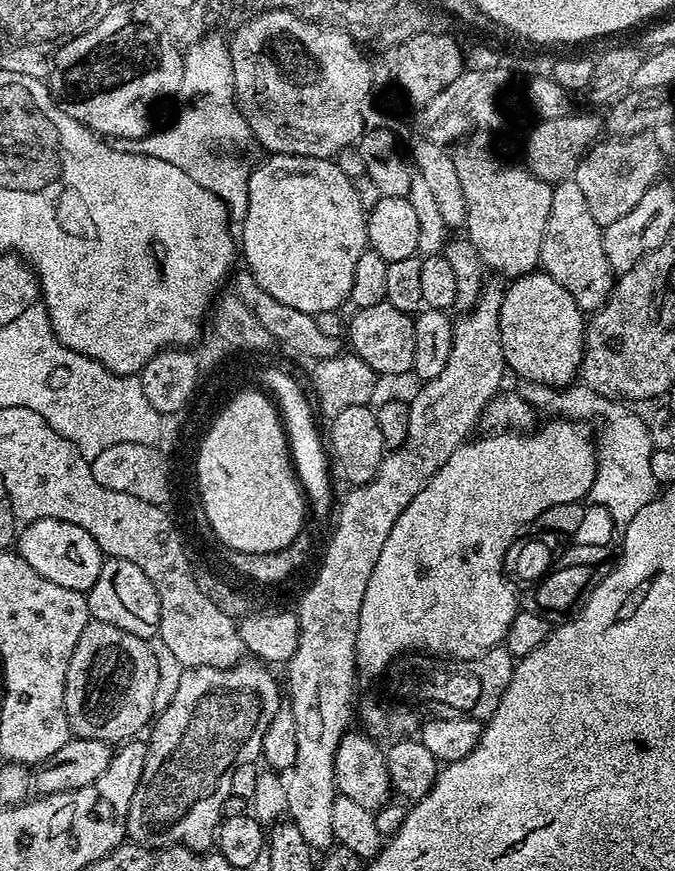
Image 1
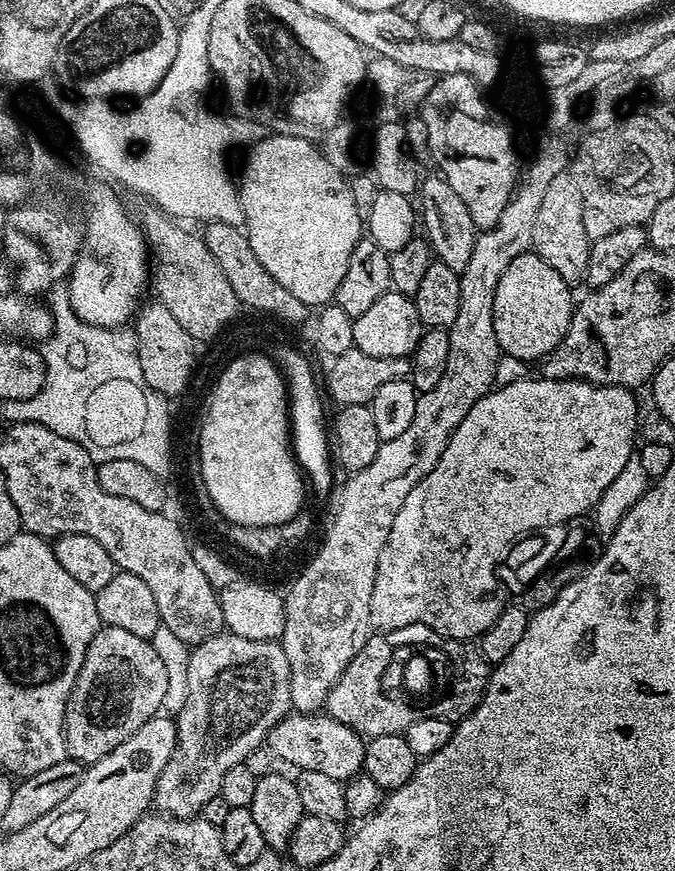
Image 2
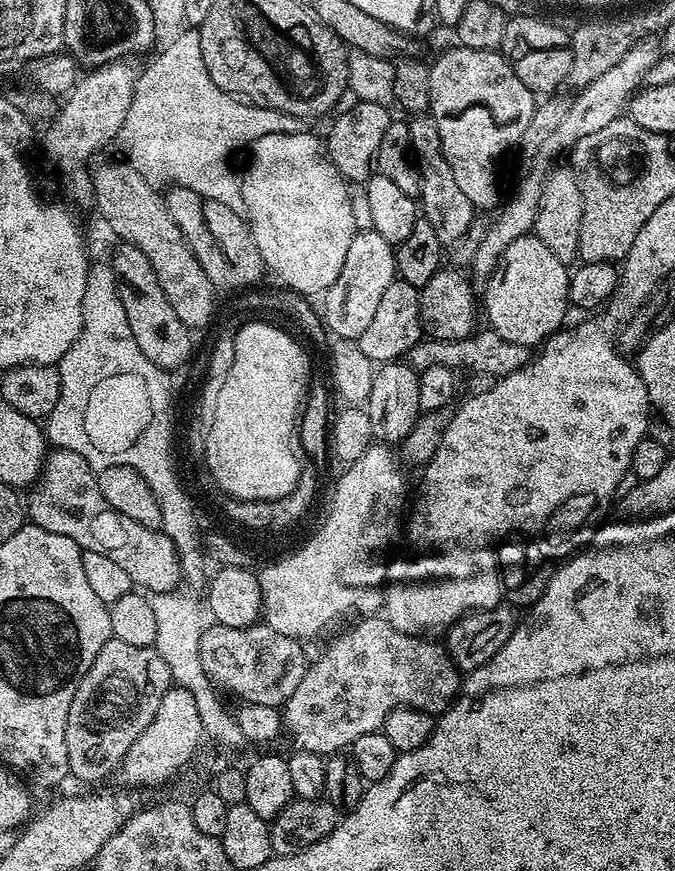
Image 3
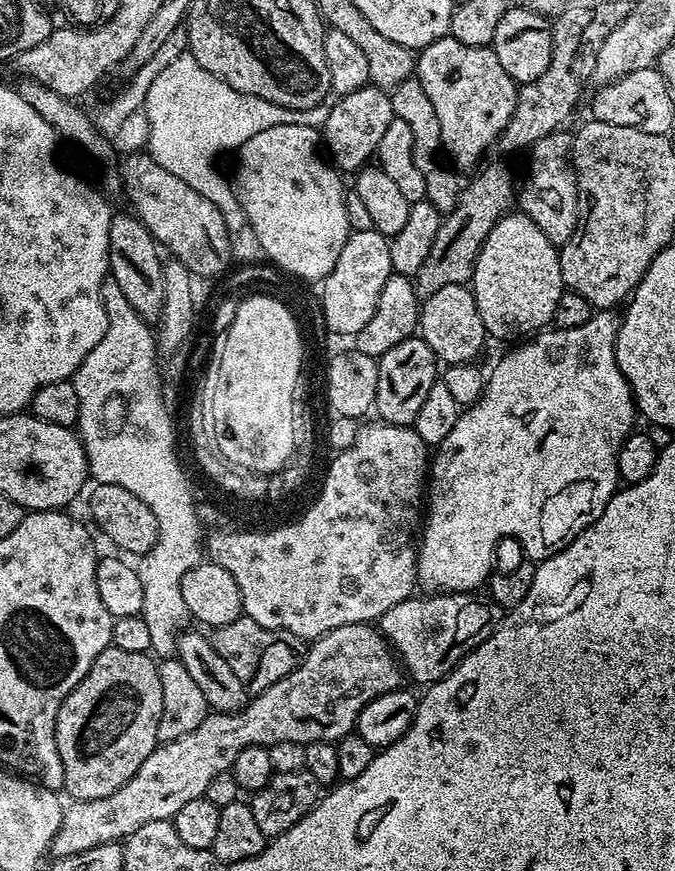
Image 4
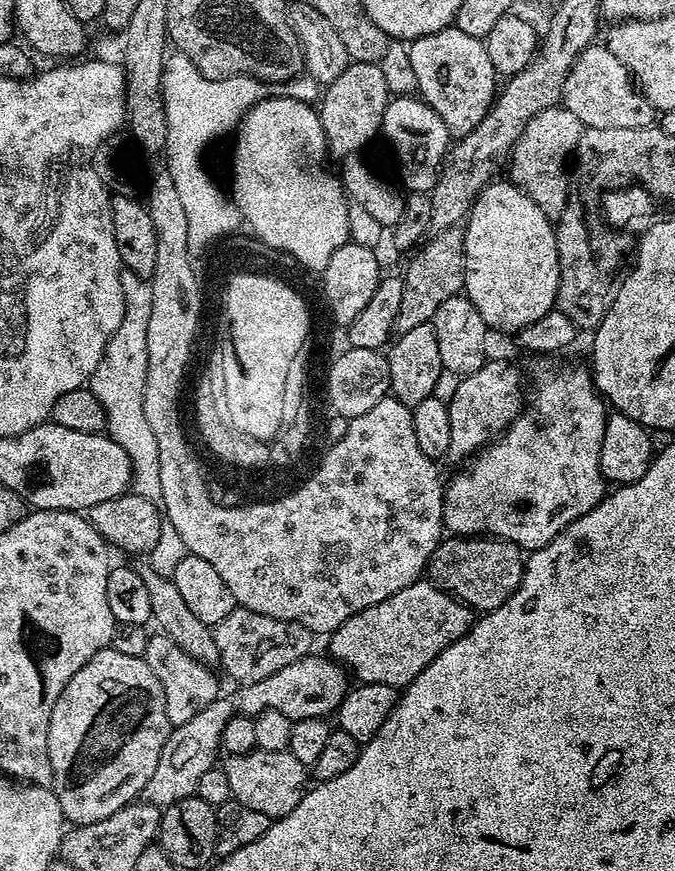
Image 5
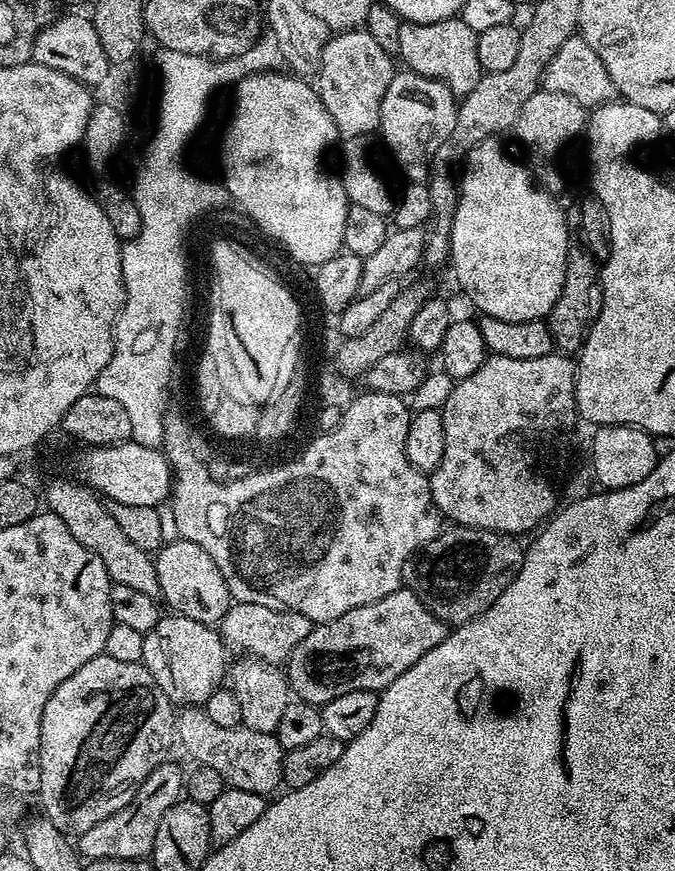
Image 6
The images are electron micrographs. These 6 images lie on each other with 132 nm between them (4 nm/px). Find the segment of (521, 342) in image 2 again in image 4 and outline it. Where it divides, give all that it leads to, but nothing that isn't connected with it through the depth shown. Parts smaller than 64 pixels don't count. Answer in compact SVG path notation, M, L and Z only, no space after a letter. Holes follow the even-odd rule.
M523 214L503 216L494 226L494 230L490 230L478 254L470 289L489 337L495 338L500 332L509 332L513 338L528 338L547 329L553 323L560 295L566 291L560 273L560 254L557 245L552 244L546 238L546 234L542 234L542 230L538 230L538 226L530 222L528 216Z

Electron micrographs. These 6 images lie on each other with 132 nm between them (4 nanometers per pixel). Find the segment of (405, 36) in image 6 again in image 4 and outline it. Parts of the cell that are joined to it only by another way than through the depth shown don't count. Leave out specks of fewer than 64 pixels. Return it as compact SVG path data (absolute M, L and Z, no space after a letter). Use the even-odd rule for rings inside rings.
M451 35L419 49L414 76L438 114L442 126L440 142L446 156L448 152L457 169L474 167L480 155L499 141L506 122L510 122L518 85L502 70L491 47L466 46Z

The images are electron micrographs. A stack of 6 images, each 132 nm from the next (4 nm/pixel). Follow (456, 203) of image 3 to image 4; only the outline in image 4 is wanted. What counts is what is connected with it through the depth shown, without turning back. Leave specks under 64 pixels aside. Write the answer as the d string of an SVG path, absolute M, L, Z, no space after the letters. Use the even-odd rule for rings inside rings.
M415 78L391 89L390 95L393 117L406 122L406 126L410 126L410 134L414 134L414 166L418 166L418 170L422 170L422 178L426 178L426 198L441 214L447 214L458 202L462 191L462 180L455 176L457 173L451 167L443 168L436 161L436 155L441 155L442 152L440 142L442 126L438 123L438 114L430 103L430 97L426 94L426 90L422 90L420 81Z

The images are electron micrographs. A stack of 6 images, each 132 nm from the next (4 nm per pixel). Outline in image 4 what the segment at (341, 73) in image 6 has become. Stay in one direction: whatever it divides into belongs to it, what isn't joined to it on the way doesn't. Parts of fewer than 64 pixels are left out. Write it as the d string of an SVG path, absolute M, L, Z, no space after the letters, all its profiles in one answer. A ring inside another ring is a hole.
M369 86L339 97L322 126L322 144L328 147L331 163L344 174L359 172L375 157L378 142L382 142L392 119L392 98L385 89Z

